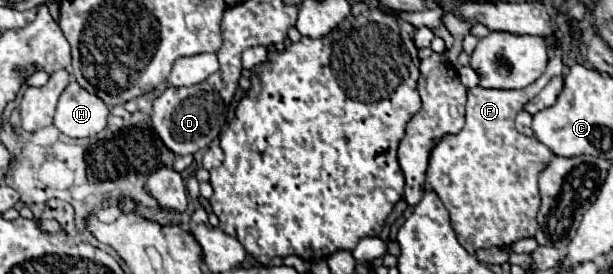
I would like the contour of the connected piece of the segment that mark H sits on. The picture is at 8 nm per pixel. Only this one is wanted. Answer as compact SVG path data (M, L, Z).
M75 80L59 96L55 126L69 138L89 138L107 128L109 106Z

